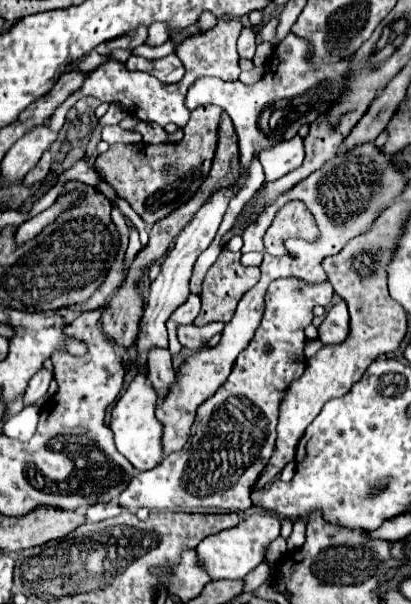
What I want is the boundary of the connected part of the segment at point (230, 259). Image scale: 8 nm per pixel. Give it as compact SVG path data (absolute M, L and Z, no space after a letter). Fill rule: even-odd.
M223 250L217 258L217 262L209 268L205 282L203 282L203 292L201 292L201 312L195 320L195 326L205 326L209 322L229 322L233 318L233 312L237 308L237 302L253 284L257 284L261 272L259 268L245 268L241 262L241 252L229 252Z

